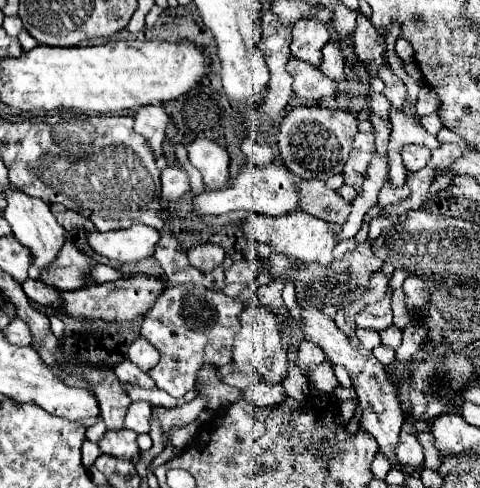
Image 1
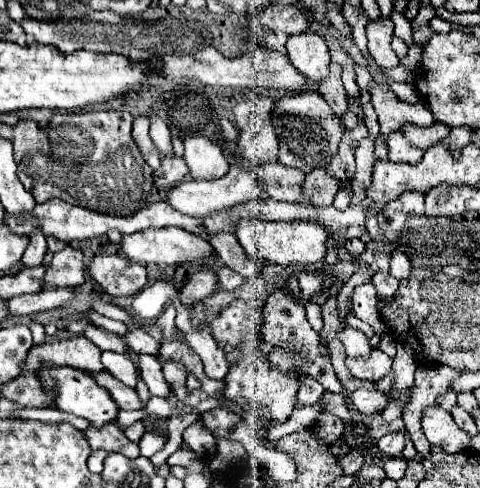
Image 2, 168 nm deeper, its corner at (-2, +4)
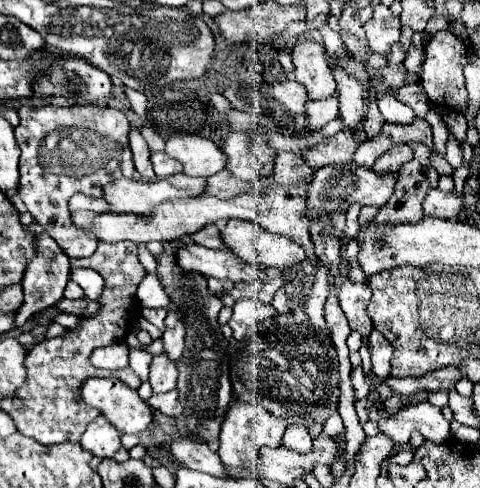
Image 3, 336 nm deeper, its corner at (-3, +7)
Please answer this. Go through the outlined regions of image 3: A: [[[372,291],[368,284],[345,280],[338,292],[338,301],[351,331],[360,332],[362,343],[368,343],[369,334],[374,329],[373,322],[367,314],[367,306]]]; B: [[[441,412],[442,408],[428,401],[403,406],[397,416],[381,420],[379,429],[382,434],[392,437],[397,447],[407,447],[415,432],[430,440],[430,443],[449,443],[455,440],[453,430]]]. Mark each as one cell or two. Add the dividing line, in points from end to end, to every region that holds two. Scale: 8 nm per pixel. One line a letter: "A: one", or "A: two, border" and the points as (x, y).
A: one
B: one

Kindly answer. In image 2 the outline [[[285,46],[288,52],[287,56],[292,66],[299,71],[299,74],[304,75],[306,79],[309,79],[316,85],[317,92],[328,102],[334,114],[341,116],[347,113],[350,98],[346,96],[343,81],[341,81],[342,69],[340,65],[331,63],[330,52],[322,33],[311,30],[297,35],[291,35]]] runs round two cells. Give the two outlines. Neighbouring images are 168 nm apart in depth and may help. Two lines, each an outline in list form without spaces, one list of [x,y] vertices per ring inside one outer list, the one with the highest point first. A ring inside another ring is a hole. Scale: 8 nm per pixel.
[[[311,30],[291,35],[285,46],[292,66],[315,85],[329,75],[331,57],[322,33]]]
[[[331,63],[329,65],[329,75],[316,84],[317,92],[328,102],[335,115],[341,116],[347,113],[350,98],[346,96],[346,91],[341,81],[340,65]]]

